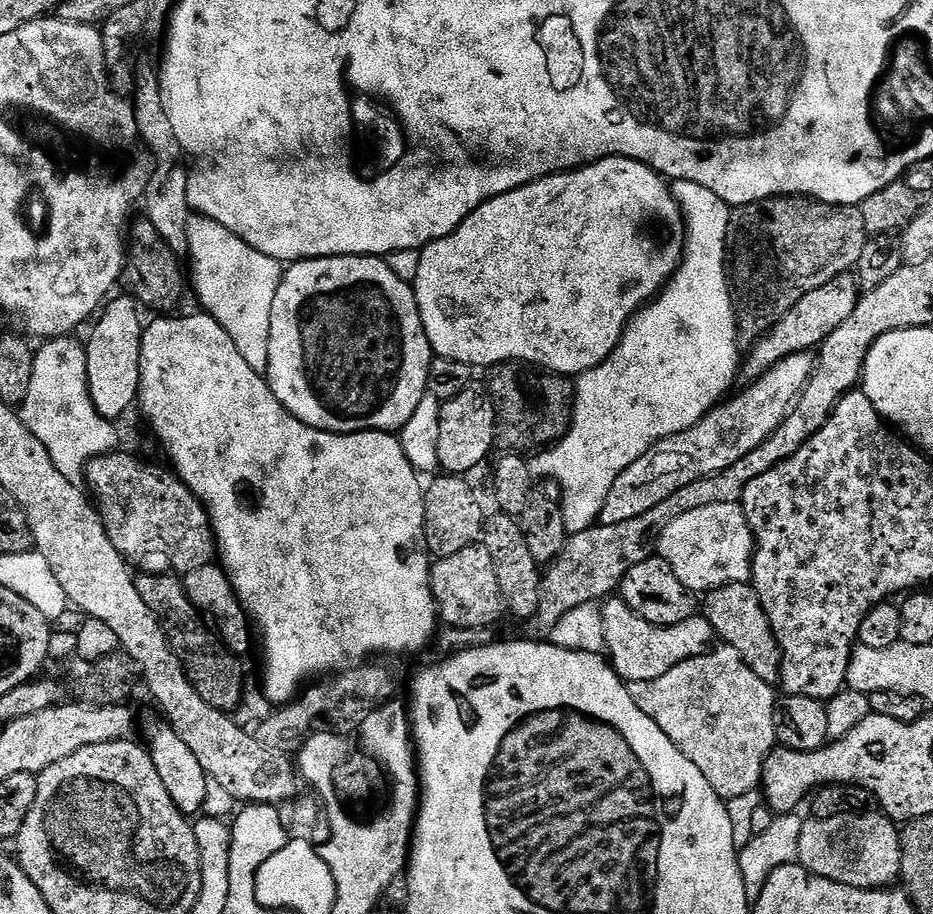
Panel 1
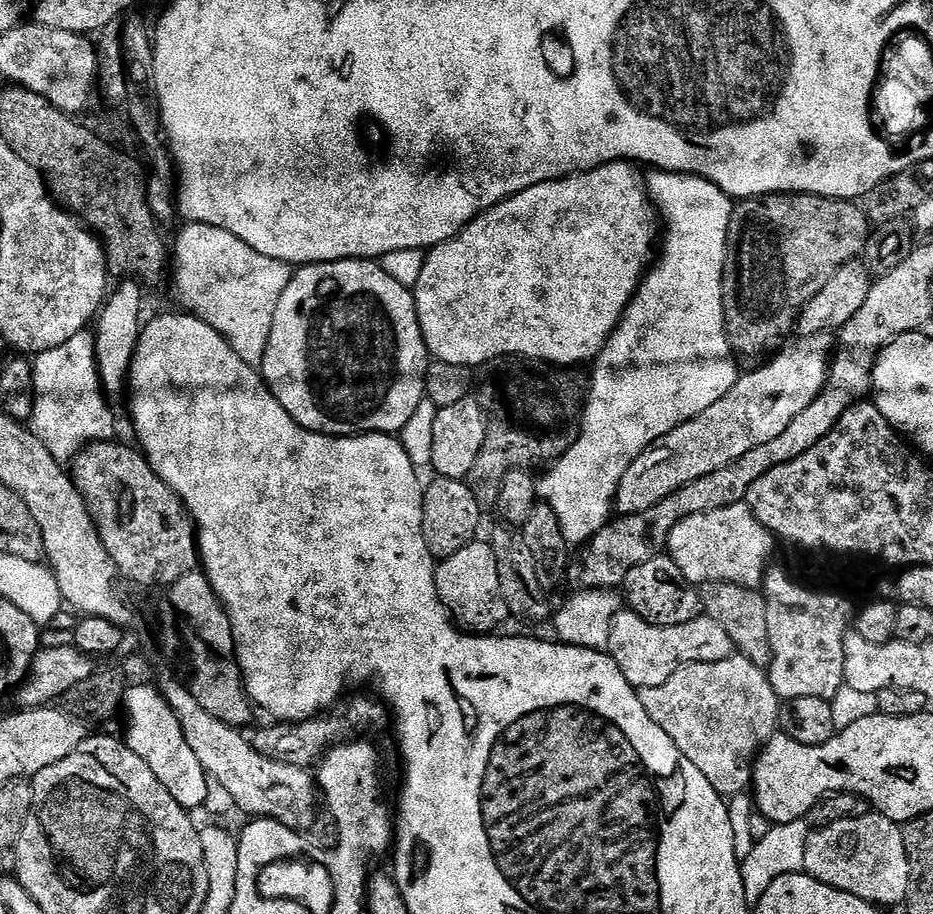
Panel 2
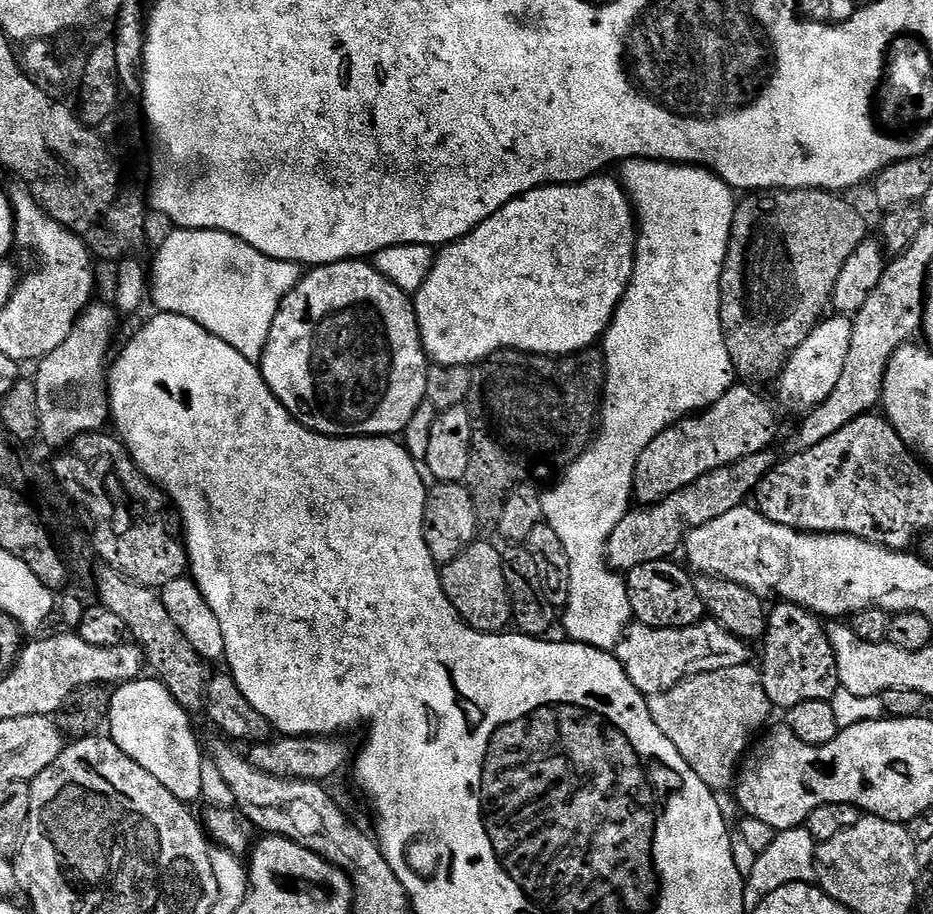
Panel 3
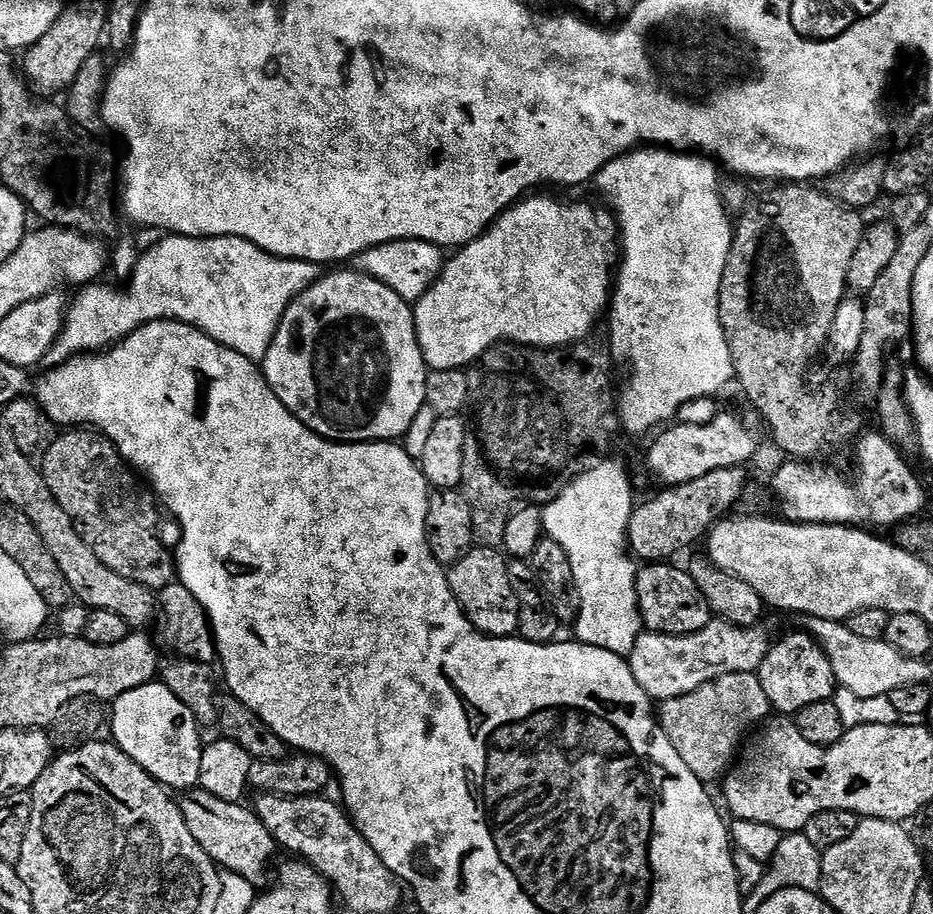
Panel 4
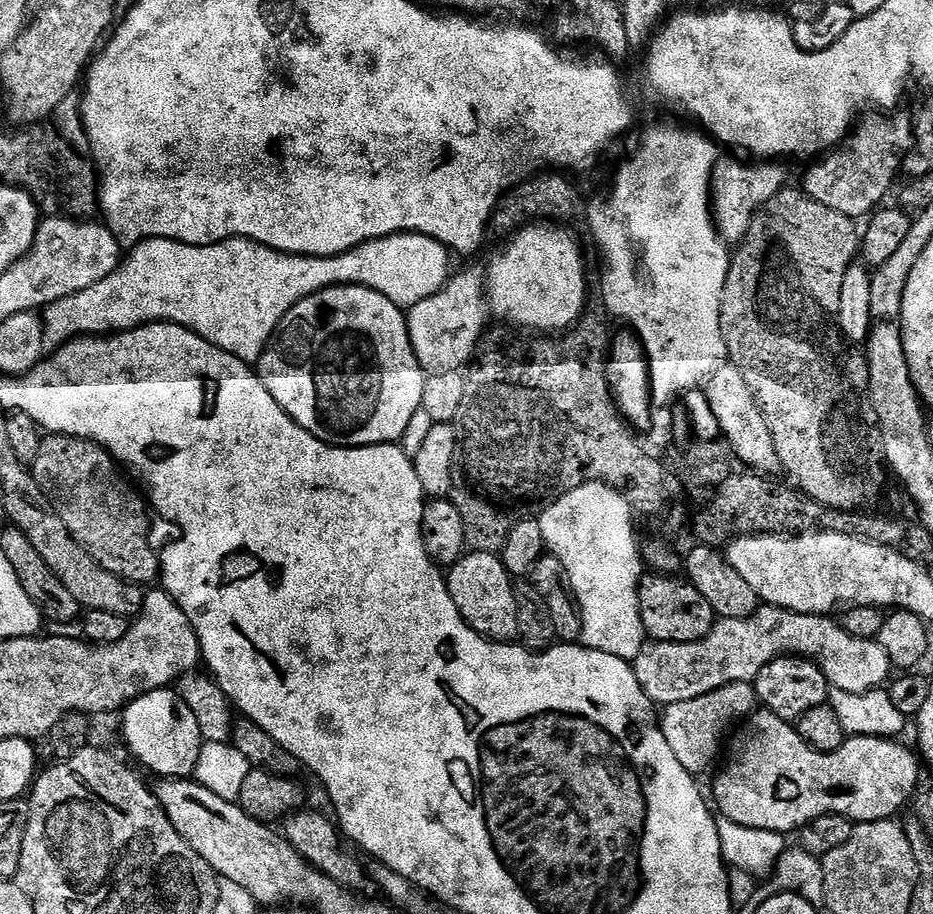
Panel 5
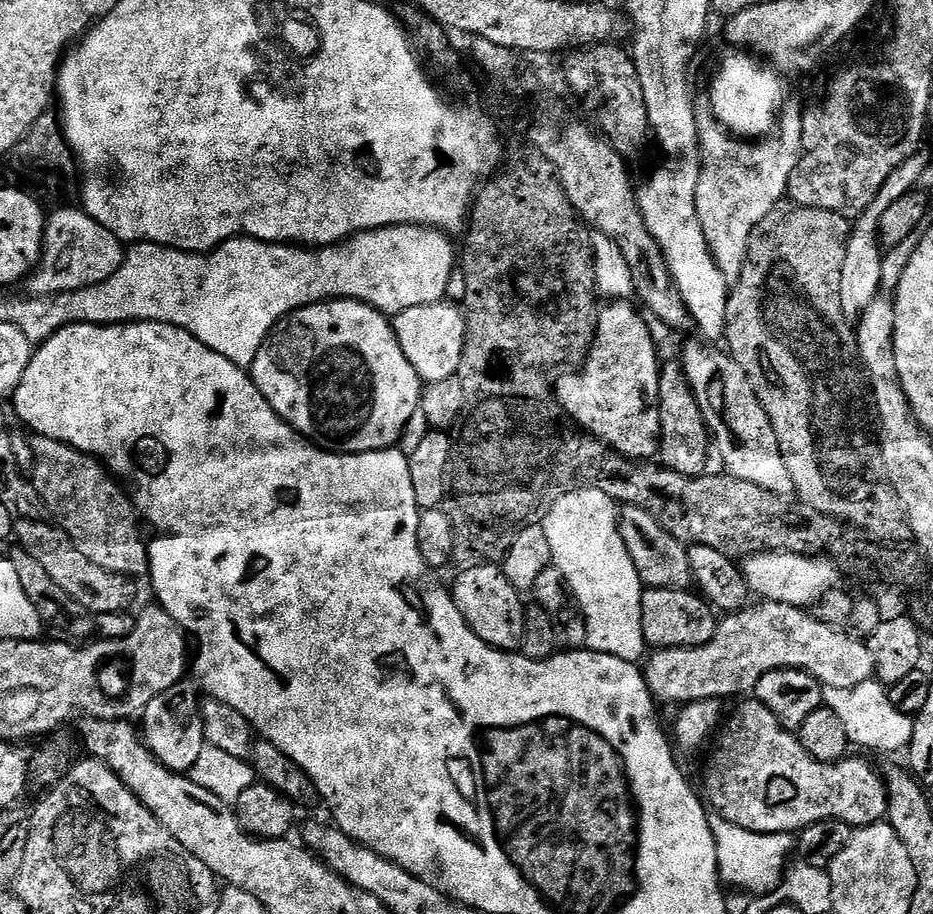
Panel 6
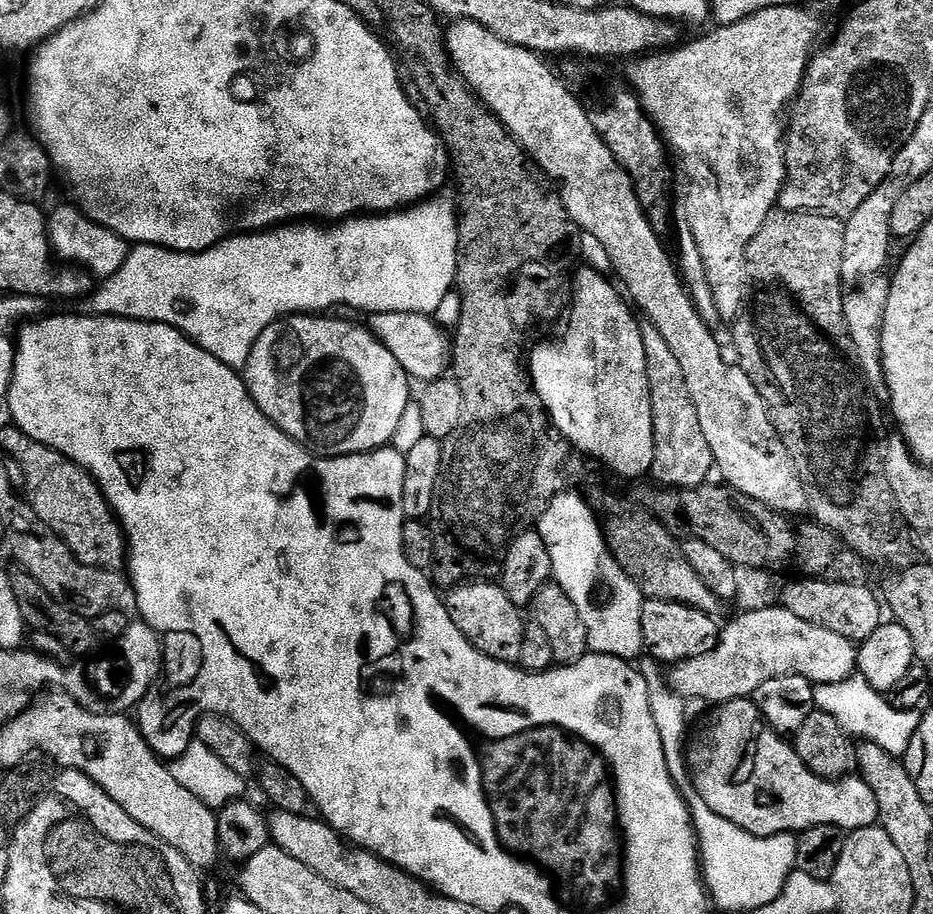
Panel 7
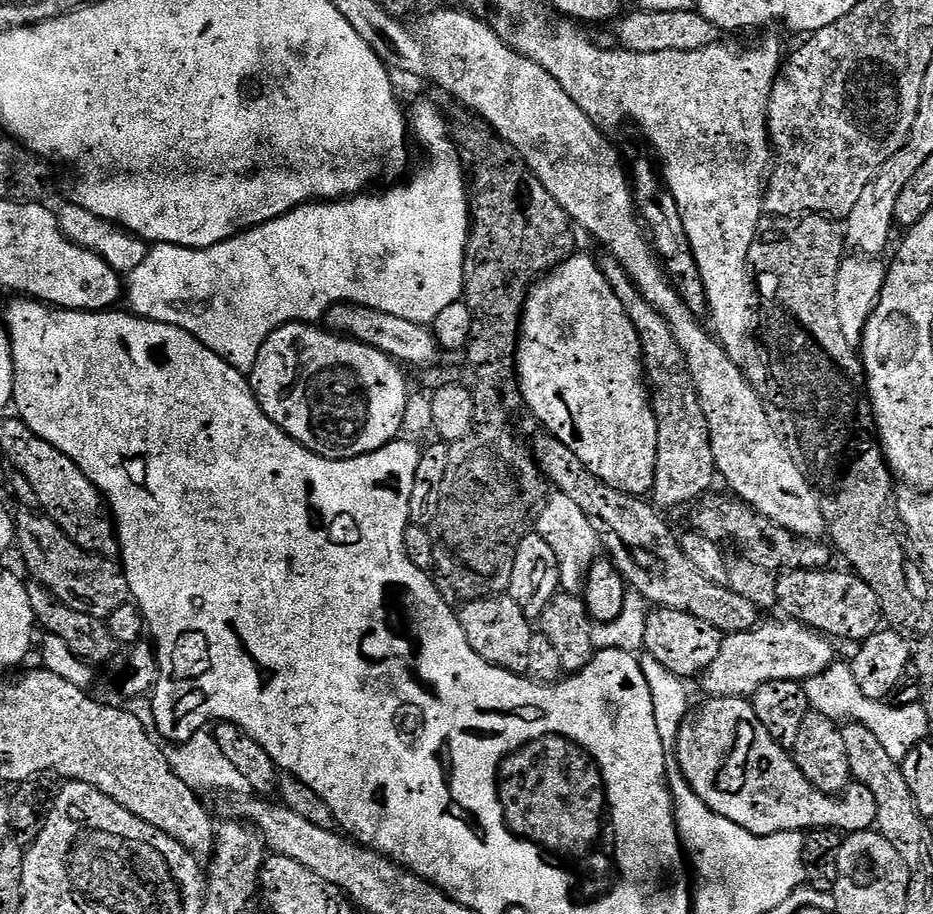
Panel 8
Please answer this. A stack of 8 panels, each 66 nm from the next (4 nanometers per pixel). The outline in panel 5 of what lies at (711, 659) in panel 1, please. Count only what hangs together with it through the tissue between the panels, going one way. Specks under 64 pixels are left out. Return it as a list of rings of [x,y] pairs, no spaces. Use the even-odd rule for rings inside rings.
[[[734,682],[730,686],[710,690],[710,694],[690,698],[690,702],[674,702],[667,705],[663,709],[658,727],[663,730],[666,742],[670,742],[670,750],[674,750],[674,758],[678,758],[678,762],[682,762],[682,766],[686,766],[688,772],[701,774],[700,772],[706,771],[715,762],[720,747],[723,744],[725,747],[729,733],[747,720],[757,708],[755,687],[752,684]]]

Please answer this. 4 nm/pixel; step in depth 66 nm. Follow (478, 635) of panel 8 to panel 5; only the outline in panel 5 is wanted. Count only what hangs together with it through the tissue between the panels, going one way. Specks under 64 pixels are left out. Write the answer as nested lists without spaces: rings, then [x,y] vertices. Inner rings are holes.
[[[469,551],[447,569],[448,593],[462,618],[479,636],[493,642],[512,642],[520,635],[519,606],[514,577],[495,552]]]

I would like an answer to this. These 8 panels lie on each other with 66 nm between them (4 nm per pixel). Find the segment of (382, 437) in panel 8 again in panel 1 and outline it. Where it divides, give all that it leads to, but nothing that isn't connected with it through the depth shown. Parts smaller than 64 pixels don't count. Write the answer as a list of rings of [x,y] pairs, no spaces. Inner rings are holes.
[[[323,256],[317,260],[298,260],[284,268],[278,294],[274,294],[274,310],[270,310],[270,362],[266,379],[278,402],[282,402],[282,406],[306,426],[337,434],[399,433],[400,429],[406,426],[406,422],[410,422],[410,414],[418,410],[418,402],[422,402],[422,398],[428,392],[428,375],[433,357],[426,330],[422,326],[422,314],[418,314],[418,302],[412,285],[401,273],[393,270],[387,259],[379,256]]]

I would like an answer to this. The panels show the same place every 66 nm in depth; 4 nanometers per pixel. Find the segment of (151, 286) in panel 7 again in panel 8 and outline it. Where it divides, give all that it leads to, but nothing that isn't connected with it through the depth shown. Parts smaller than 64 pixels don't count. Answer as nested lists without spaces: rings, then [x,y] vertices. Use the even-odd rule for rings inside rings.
[[[418,101],[413,106],[412,112],[410,108],[410,132],[414,140],[424,144],[425,150],[428,151],[428,165],[425,166],[424,172],[418,173],[409,184],[404,184],[401,188],[392,188],[389,192],[382,193],[381,196],[361,194],[342,200],[303,204],[301,208],[290,210],[285,216],[274,218],[246,232],[239,232],[234,238],[209,248],[183,248],[173,244],[152,244],[144,255],[144,261],[133,272],[127,273],[126,304],[127,300],[129,304],[127,307],[142,320],[157,320],[163,324],[178,326],[186,330],[191,336],[201,340],[207,348],[214,350],[214,354],[218,354],[229,364],[241,370],[250,370],[256,365],[260,347],[264,345],[266,338],[274,330],[278,330],[284,324],[323,321],[324,314],[331,304],[341,302],[365,304],[368,308],[394,314],[394,318],[406,318],[406,322],[431,325],[442,310],[459,301],[464,295],[464,255],[470,233],[470,180],[466,175],[461,153],[450,135],[450,124],[448,128],[443,114],[430,101]]]

